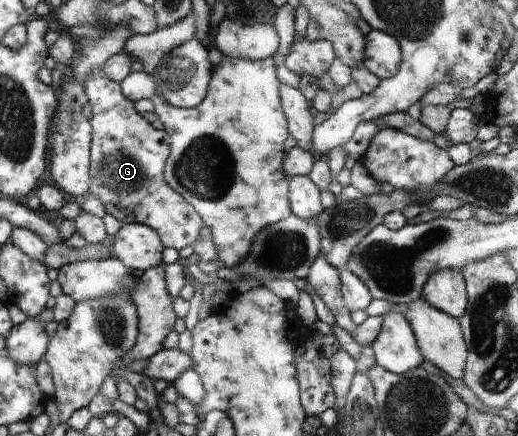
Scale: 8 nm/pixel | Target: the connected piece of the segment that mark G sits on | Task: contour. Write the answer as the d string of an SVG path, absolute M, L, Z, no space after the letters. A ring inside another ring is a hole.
M103 67L92 70L86 81L83 83L85 92L92 106L92 139L90 148L90 179L89 193L93 197L100 199L106 213L111 213L117 220L124 224L142 224L150 226L160 235L161 241L167 248L174 248L176 251L193 246L200 239L200 229L202 229L203 219L201 214L194 209L190 202L176 193L166 183L164 171L168 163L170 146L170 136L167 131L154 129L144 117L140 117L134 109L134 103L122 93L121 85L110 79Z

